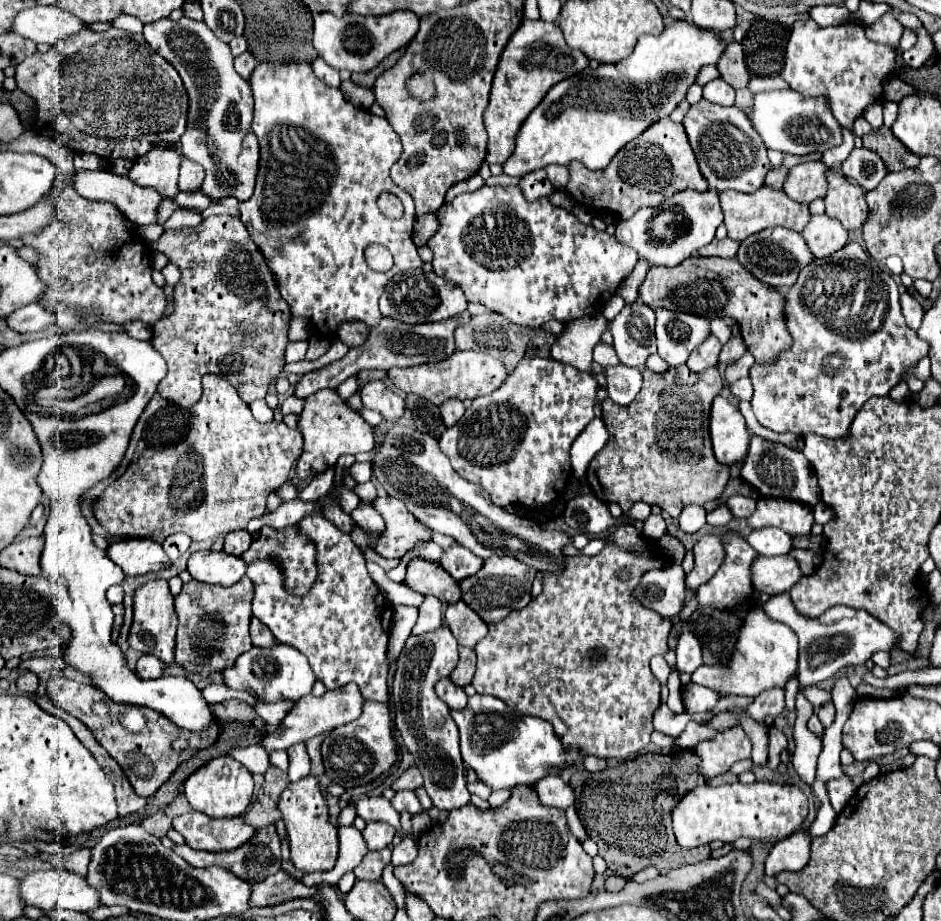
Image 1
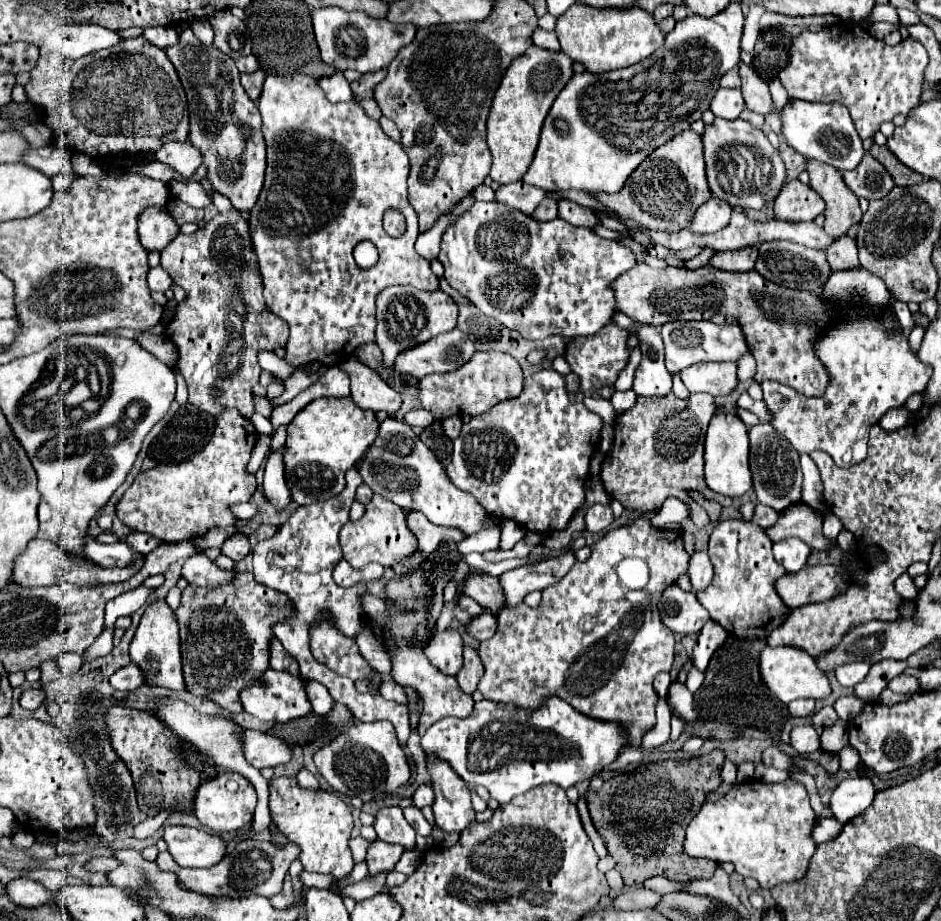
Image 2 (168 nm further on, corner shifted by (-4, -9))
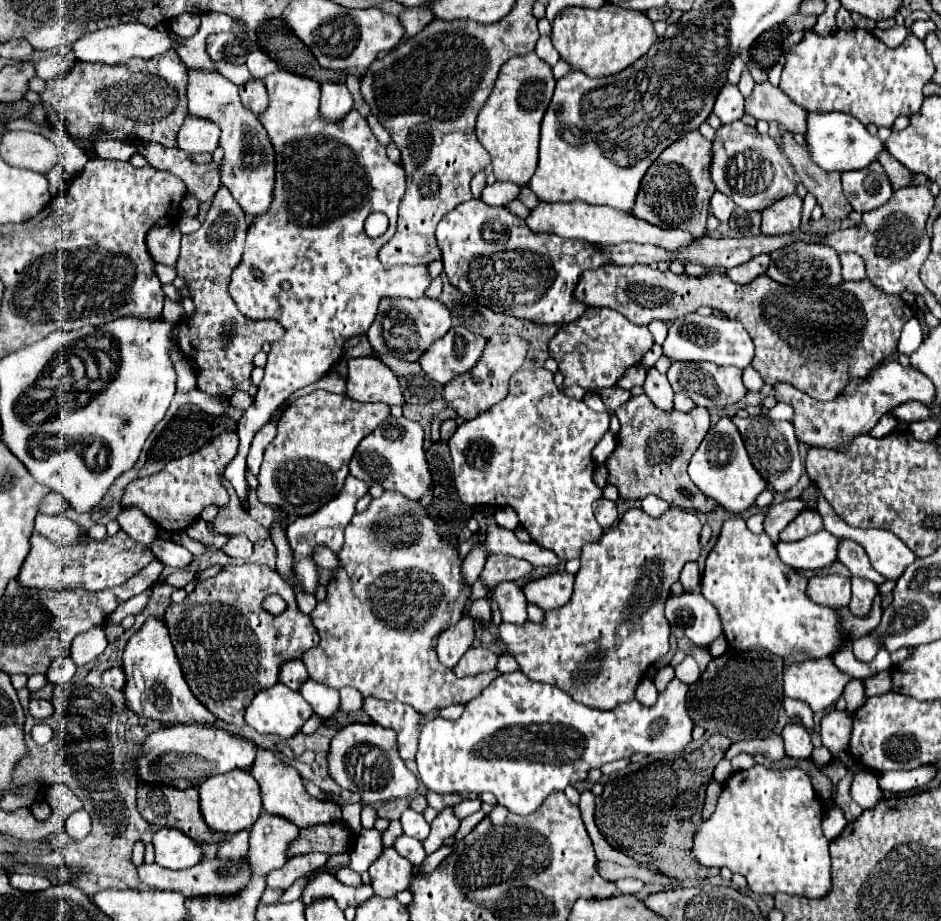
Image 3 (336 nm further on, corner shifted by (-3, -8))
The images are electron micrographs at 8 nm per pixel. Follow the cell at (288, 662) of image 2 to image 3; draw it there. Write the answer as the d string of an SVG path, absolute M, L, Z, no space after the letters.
M290 659L290 661L282 663L278 681L282 681L286 687L298 691L302 681L306 681L306 679L308 679L308 671L306 671L306 665L300 659Z

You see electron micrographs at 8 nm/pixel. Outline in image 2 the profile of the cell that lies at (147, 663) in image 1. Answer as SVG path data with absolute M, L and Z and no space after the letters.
M127 664L123 668L119 668L111 678L109 678L111 686L115 690L135 690L143 684L143 674L135 664Z

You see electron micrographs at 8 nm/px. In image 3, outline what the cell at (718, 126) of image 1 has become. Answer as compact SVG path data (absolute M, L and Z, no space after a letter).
M742 121L726 123L716 131L710 177L716 189L728 195L744 211L764 211L774 201L796 191L794 169L770 135L760 135Z

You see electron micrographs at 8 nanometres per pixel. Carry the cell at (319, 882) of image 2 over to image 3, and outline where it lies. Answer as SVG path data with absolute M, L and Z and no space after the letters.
M362 829L360 835L356 837L356 847L350 853L348 867L358 871L358 873L368 871L370 863L380 855L382 849L384 847L382 847L380 831L376 831L376 829Z

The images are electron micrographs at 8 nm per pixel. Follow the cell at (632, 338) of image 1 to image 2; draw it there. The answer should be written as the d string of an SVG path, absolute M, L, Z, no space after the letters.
M643 326L641 338L641 364L635 372L633 390L639 396L667 396L671 392L671 374L665 370L665 354L659 330L655 326Z

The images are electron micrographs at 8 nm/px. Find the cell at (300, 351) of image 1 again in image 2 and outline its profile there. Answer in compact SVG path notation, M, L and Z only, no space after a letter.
M261 352L261 354L259 354L259 364L261 364L263 370L277 374L281 380L289 378L289 374L293 372L293 370L285 364L285 360L281 360L279 356L275 356L273 352Z

